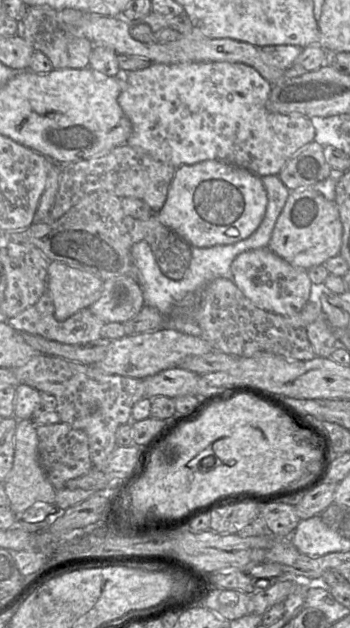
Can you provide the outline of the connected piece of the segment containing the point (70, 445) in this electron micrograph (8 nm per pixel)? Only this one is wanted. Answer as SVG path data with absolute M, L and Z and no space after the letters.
M60 422L52 425L37 426L39 462L50 483L56 489L66 487L66 483L87 474L93 464L90 458L89 439L80 429Z

